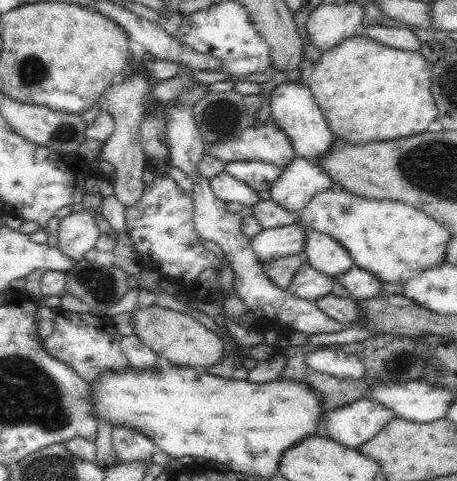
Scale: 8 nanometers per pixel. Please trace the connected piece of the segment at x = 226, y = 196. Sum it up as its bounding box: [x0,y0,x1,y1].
[209,171,260,208]

